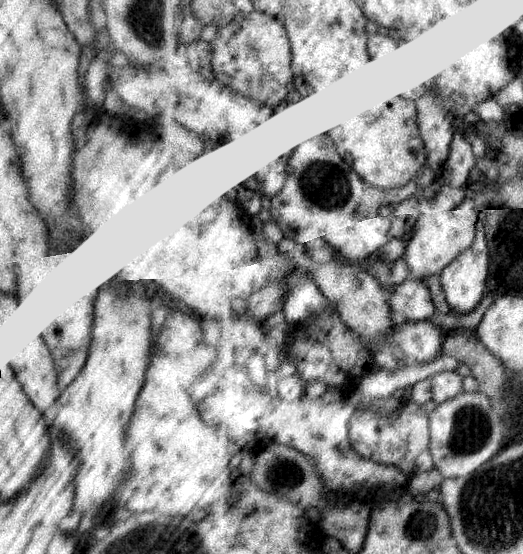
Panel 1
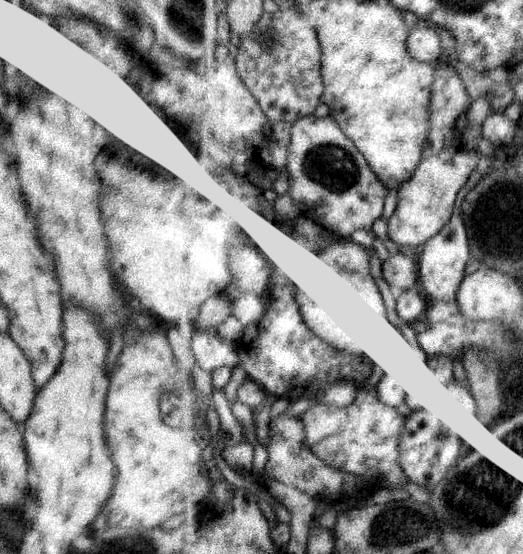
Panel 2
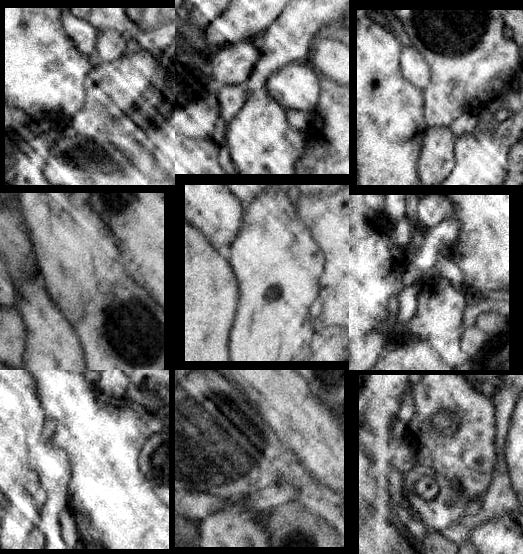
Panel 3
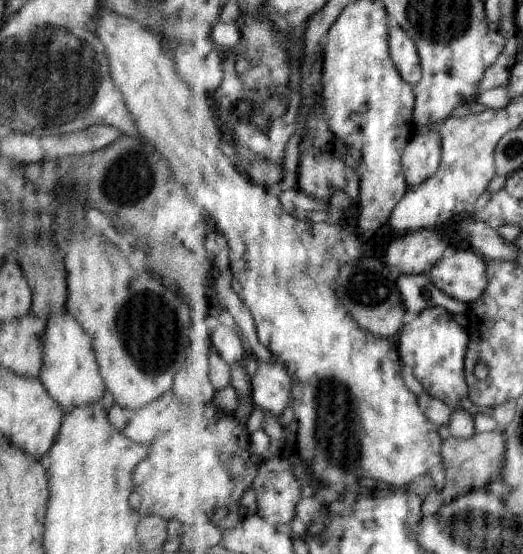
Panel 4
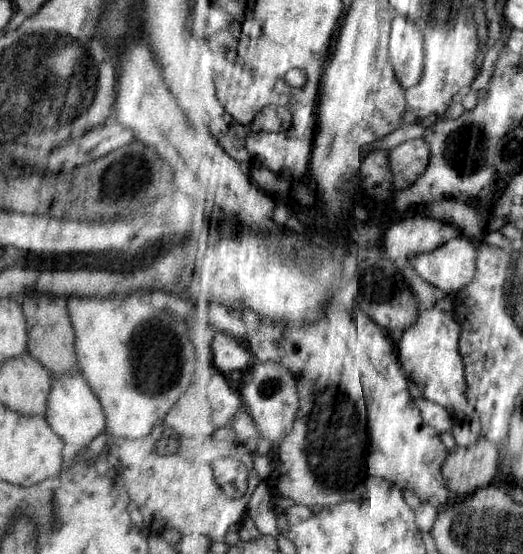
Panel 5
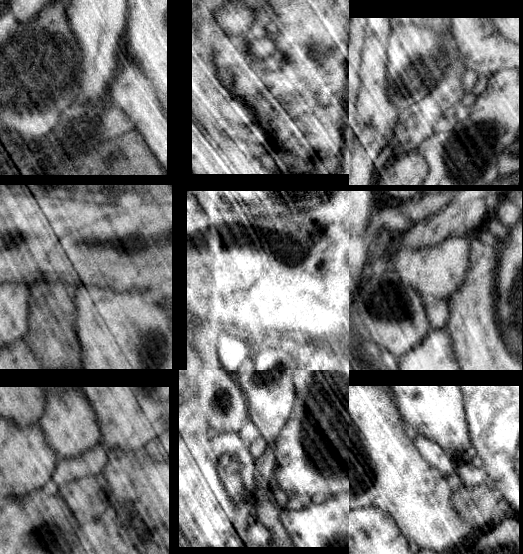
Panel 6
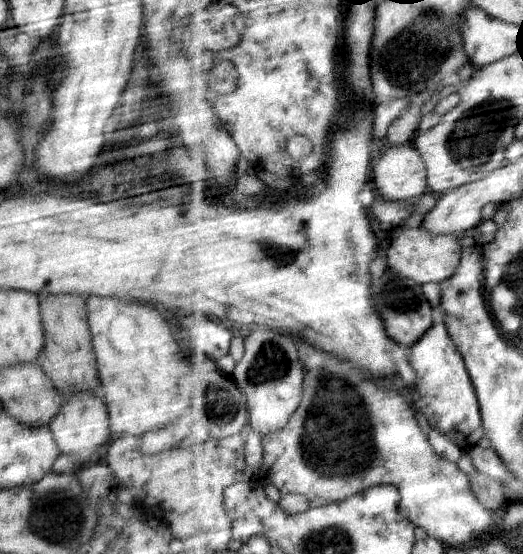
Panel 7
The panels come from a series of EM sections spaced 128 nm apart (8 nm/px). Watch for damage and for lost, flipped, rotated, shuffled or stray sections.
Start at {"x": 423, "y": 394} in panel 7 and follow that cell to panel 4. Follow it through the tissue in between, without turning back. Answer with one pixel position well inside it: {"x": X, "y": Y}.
{"x": 436, "y": 347}

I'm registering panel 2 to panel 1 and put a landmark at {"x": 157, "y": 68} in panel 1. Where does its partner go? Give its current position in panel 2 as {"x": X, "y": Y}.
{"x": 198, "y": 71}

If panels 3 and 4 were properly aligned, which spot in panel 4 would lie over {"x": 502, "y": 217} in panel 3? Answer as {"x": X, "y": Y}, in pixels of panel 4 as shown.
{"x": 342, "y": 392}

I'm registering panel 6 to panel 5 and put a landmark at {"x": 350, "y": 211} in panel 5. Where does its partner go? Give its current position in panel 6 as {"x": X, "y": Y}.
{"x": 360, "y": 198}

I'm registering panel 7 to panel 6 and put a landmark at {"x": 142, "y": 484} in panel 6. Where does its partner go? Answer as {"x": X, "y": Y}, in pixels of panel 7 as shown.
{"x": 148, "y": 461}

